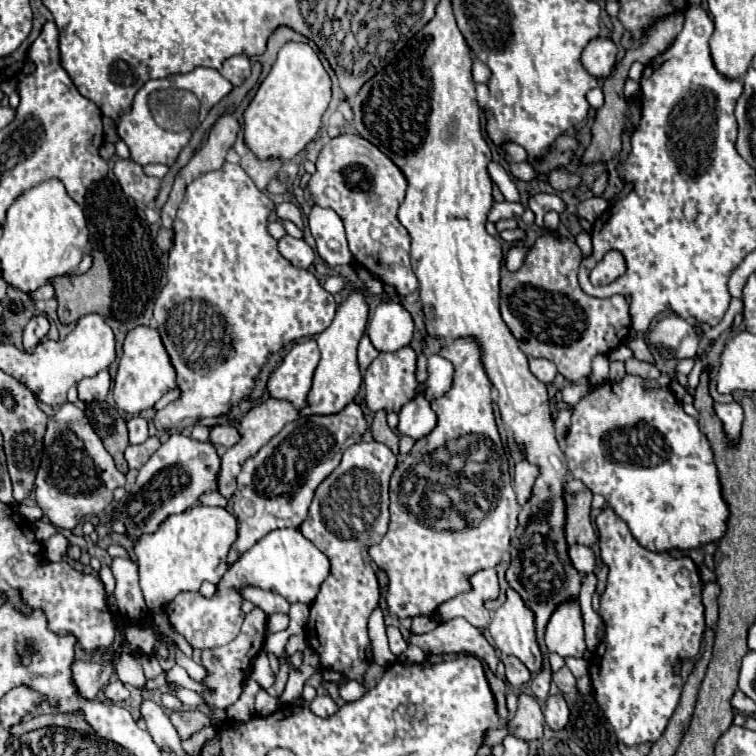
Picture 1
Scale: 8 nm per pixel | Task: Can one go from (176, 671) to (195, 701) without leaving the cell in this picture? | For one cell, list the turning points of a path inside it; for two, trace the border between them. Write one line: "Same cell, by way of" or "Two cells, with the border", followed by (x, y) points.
Two cells, with the border (168, 683), (178, 684), (183, 688), (188, 688), (189, 690), (193, 690), (194, 692), (198, 692), (198, 694), (200, 694)

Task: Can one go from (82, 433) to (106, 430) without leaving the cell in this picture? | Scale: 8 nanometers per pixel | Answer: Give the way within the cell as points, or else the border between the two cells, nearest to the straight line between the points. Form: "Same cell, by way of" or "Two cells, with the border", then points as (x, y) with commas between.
Two cells, with the border (84, 411), (84, 417), (87, 417), (89, 424), (97, 433), (97, 436), (101, 438), (105, 450), (113, 457), (116, 467), (122, 473), (125, 473)

